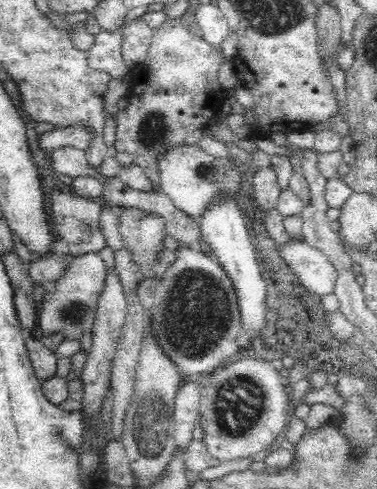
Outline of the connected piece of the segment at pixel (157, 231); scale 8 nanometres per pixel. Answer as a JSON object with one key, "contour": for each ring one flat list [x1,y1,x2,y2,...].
{"contour":[[135,207,116,208,121,217,120,231,124,240,124,248,132,252,132,259,144,274,151,278,161,274,166,264,159,262,157,254,163,250,165,221,157,214,146,214]]}

